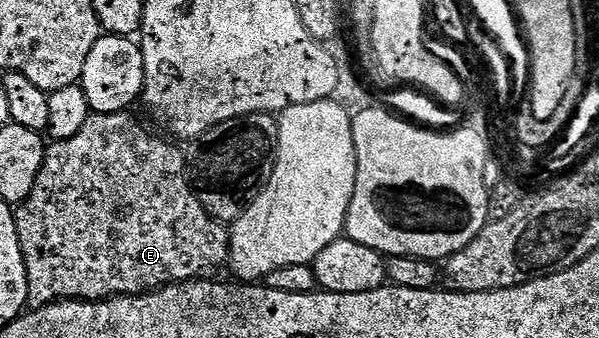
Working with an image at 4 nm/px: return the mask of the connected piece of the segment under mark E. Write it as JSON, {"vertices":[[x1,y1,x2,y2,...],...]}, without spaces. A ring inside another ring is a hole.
{"vertices":[[90,113,87,124,75,136,66,142,53,142,46,149,45,159,41,165,35,186,27,196,25,202,20,203,16,211,17,235,23,252,23,260,27,268,29,281,28,305,33,308,50,306,52,302,62,300,80,300,82,302,100,302,128,296,130,294,148,294,151,290,159,290,163,286,172,286,174,282,192,282,205,280,216,272,220,266,224,267,229,261,229,230,222,223,205,211,203,204,193,194,189,186,189,179,185,173,185,155,176,150,169,142,161,138,152,138,135,119,132,113,94,114]]}

